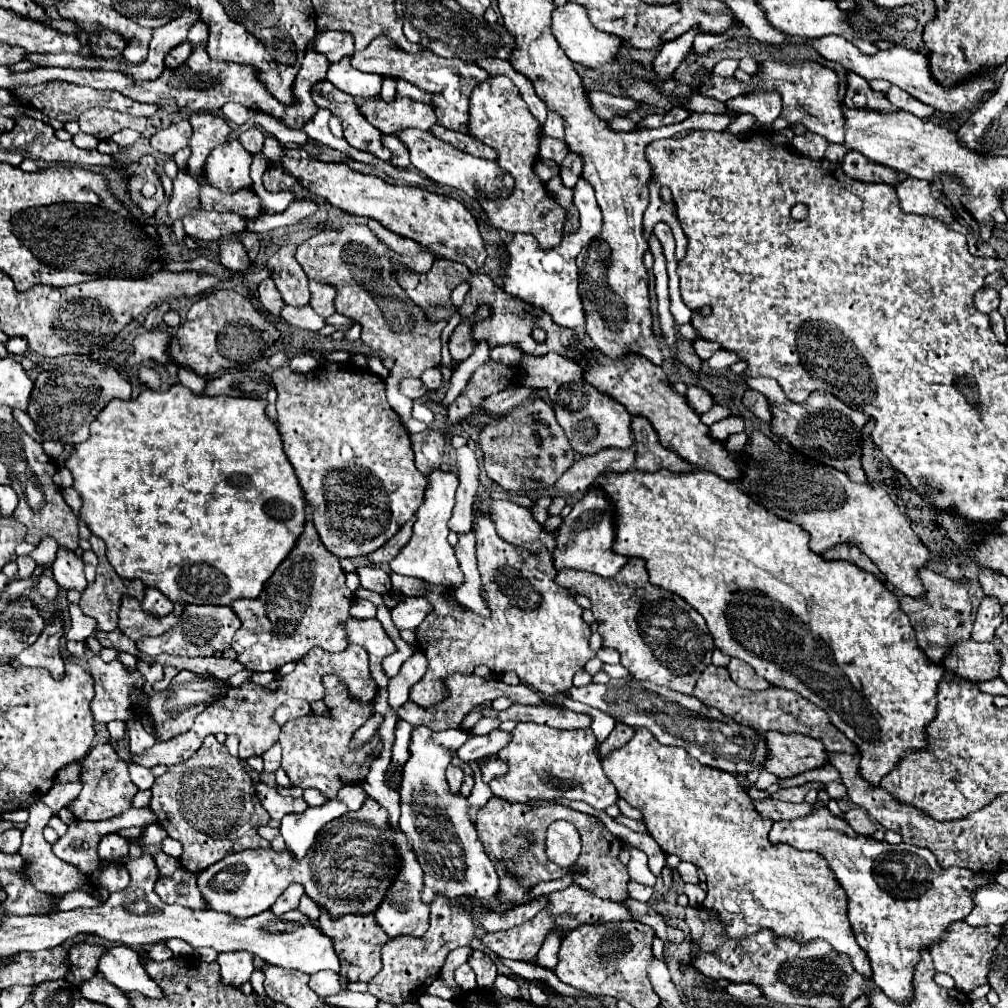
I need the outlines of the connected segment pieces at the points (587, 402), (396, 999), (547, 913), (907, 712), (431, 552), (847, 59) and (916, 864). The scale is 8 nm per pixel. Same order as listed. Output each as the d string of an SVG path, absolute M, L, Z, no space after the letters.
M545 353L543 357L523 355L521 359L521 379L525 377L527 387L545 387L555 411L555 417L569 437L569 443L579 455L593 455L605 447L629 447L633 443L631 435L631 415L629 411L611 399L609 395L595 389L585 381L583 367L571 363L559 353Z
M437 897L431 903L431 927L421 939L393 937L383 947L383 953L381 953L383 969L379 971L377 977L373 977L369 981L369 993L375 995L379 1001L385 1001L391 1005L417 1001L423 993L427 993L427 987L439 977L449 951L469 945L469 941L473 939L473 935L477 931L475 917L477 917L475 911L453 907L453 903L449 899Z
M571 885L563 891L553 891L547 893L547 905L543 911L539 911L533 919L525 921L523 925L517 925L513 929L507 931L497 931L497 933L487 933L483 935L481 943L493 951L495 955L501 955L505 959L515 959L515 961L533 961L537 951L541 949L545 937L557 929L559 931L559 939L565 937L565 933L571 933L571 929L577 929L579 925L599 925L599 923L619 923L619 921L633 921L633 915L627 911L627 907L623 903L615 903L615 901L605 901L595 897L593 893L587 893L583 887L579 885Z
M661 469L655 473L649 471L627 471L627 473L603 473L595 479L593 487L599 487L605 497L611 501L615 509L615 553L625 557L641 557L645 559L645 567L649 573L649 581L657 587L663 587L665 591L671 591L679 597L683 597L695 611L703 615L707 621L709 633L713 635L715 647L721 649L727 657L737 657L751 665L757 675L767 679L773 687L783 687L791 691L799 691L803 699L817 705L829 715L831 725L835 725L849 741L853 741L861 753L861 769L859 775L867 779L871 785L879 785L879 781L893 771L899 761L905 757L907 751L917 751L927 747L927 725L935 719L935 705L937 705L937 685L943 677L943 667L937 667L929 663L925 653L917 647L915 631L905 617L905 613L899 607L899 599L895 597L895 591L889 583L879 581L875 575L859 569L857 565L849 561L825 561L821 555L813 553L807 545L807 533L787 519L779 519L763 505L751 501L743 491L735 489L733 483L717 477L709 471L685 471L681 475Z
M433 471L429 475L429 489L425 491L425 501L419 507L417 521L413 525L413 535L409 543L399 551L399 555L391 561L393 573L407 575L407 577L419 577L433 585L445 585L445 587L461 587L465 583L463 571L459 569L459 561L455 557L455 549L447 543L447 519L451 517L451 509L455 505L455 489L459 485L457 477L453 473Z
M827 35L827 37L819 37L819 39L813 39L811 41L811 47L821 55L825 57L827 61L833 61L833 63L839 63L843 69L851 71L851 73L857 73L859 77L871 81L871 79L885 79L889 81L891 85L897 85L899 89L907 91L909 95L913 95L915 99L919 99L921 103L925 105L931 105L935 107L937 111L943 111L943 113L961 113L963 109L971 109L975 105L981 103L981 97L989 91L993 91L997 85L995 77L991 73L983 73L983 75L977 75L965 83L959 83L955 85L953 89L945 89L941 87L933 77L931 77L931 69L929 69L929 59L927 59L927 53L917 53L917 51L909 51L905 47L891 47L891 49L885 49L885 51L877 51L873 55L865 55L861 53L855 45L851 45L849 41L845 41L841 35Z
M819 801L815 811L799 821L775 823L769 841L787 843L803 851L817 851L827 859L841 887L849 897L849 921L859 947L871 963L873 983L895 1003L907 1003L913 997L913 973L923 951L943 941L949 925L963 921L973 905L971 893L977 887L991 885L995 879L985 873L973 873L959 867L941 869L931 851L907 843L887 849L885 843L857 835L841 817L833 817Z

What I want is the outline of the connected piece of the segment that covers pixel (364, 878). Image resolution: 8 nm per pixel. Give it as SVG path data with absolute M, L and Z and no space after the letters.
M367 799L359 811L349 811L343 817L327 823L323 827L323 833L319 833L319 841L311 845L311 849L301 861L295 859L287 849L279 853L273 847L247 849L241 853L231 853L223 861L211 865L211 869L199 873L197 883L211 909L231 913L233 917L253 917L257 913L269 910L291 883L303 885L305 895L309 895L319 905L319 909L327 909L333 917L343 917L347 913L371 915L381 905L383 897L387 895L387 889L391 887L391 881L395 881L399 873L397 861L399 853L395 853L391 833L387 833L387 811L377 801Z

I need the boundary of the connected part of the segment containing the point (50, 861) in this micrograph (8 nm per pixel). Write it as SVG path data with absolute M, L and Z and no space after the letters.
M39 799L35 801L35 805L29 807L29 819L27 819L27 827L23 831L23 845L19 849L19 853L27 859L29 863L29 877L31 881L35 883L35 887L39 891L45 891L45 893L53 893L53 895L61 895L61 893L69 893L69 891L75 891L75 889L83 889L87 893L93 891L93 887L89 885L89 879L85 875L79 873L79 869L75 869L73 865L57 859L51 851L51 845L45 841L43 837L43 827L49 823L53 811Z

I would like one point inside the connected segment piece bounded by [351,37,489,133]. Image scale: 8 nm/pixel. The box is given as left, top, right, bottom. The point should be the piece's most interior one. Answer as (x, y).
(450, 81)

